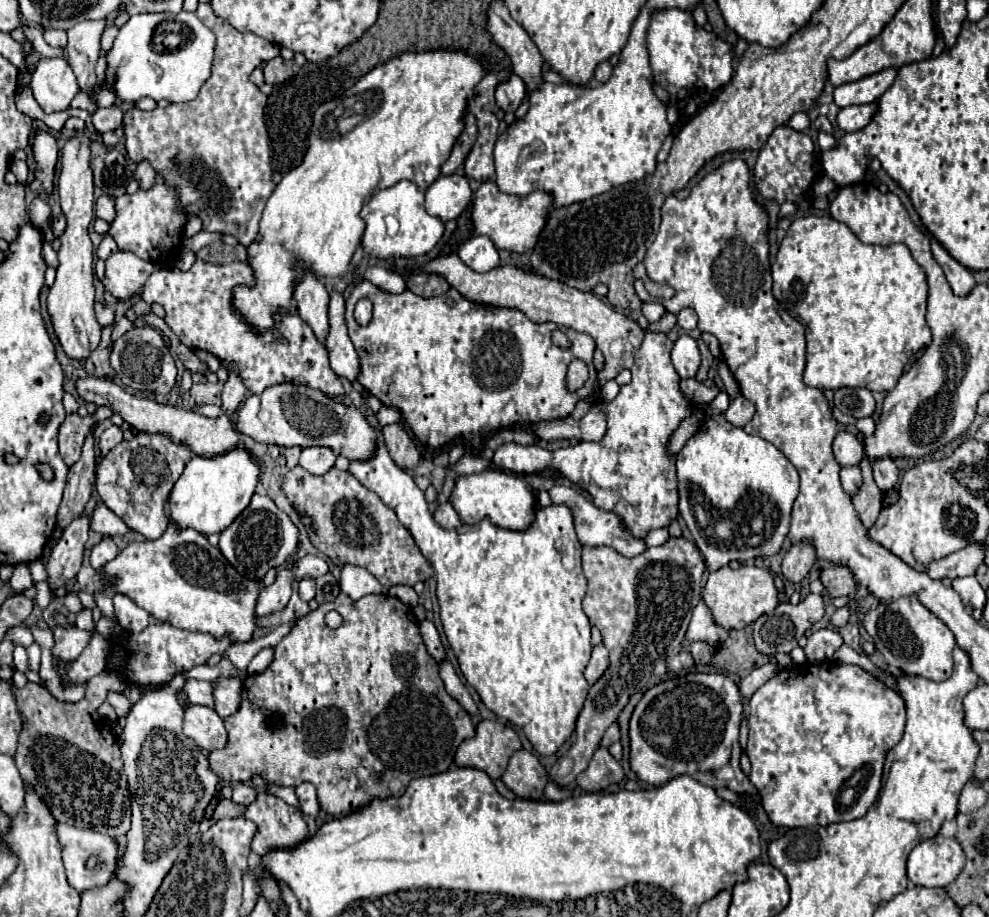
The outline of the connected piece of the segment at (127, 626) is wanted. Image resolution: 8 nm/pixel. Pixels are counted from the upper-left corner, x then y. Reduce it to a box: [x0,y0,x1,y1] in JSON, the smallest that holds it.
[112,594,150,632]

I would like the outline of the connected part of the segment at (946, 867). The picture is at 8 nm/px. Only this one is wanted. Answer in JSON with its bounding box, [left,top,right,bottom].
[908,836,966,888]

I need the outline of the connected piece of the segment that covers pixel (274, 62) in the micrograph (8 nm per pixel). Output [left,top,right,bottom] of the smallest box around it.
[264,56,298,84]

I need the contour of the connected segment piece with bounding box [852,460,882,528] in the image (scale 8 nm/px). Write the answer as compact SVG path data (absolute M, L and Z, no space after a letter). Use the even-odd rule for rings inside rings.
M862 460L860 462L860 468L862 468L862 476L864 476L864 484L860 486L858 494L852 498L852 504L862 520L862 524L866 528L870 528L878 514L880 514L880 498L882 498L882 492L876 488L876 482L872 480L872 470L870 470L870 464L868 460Z

